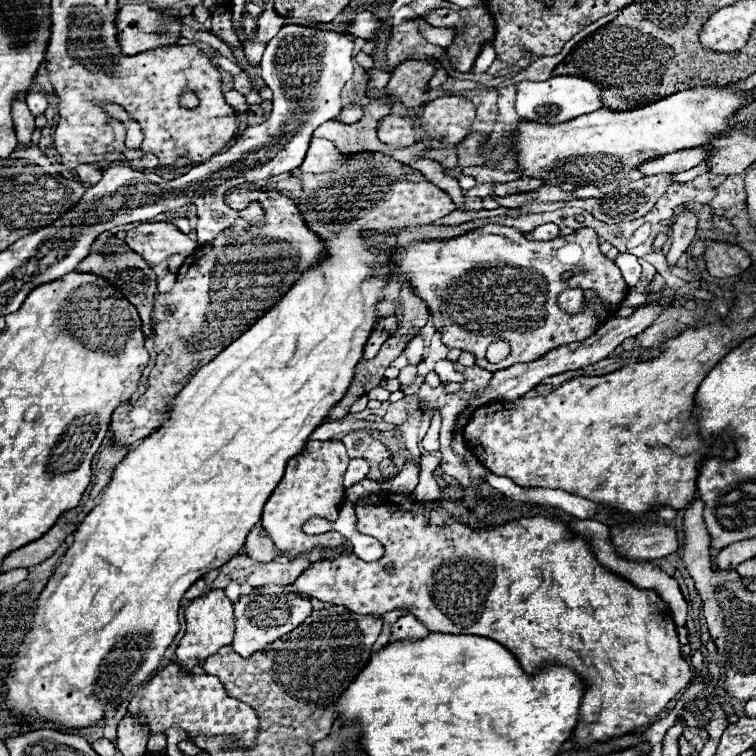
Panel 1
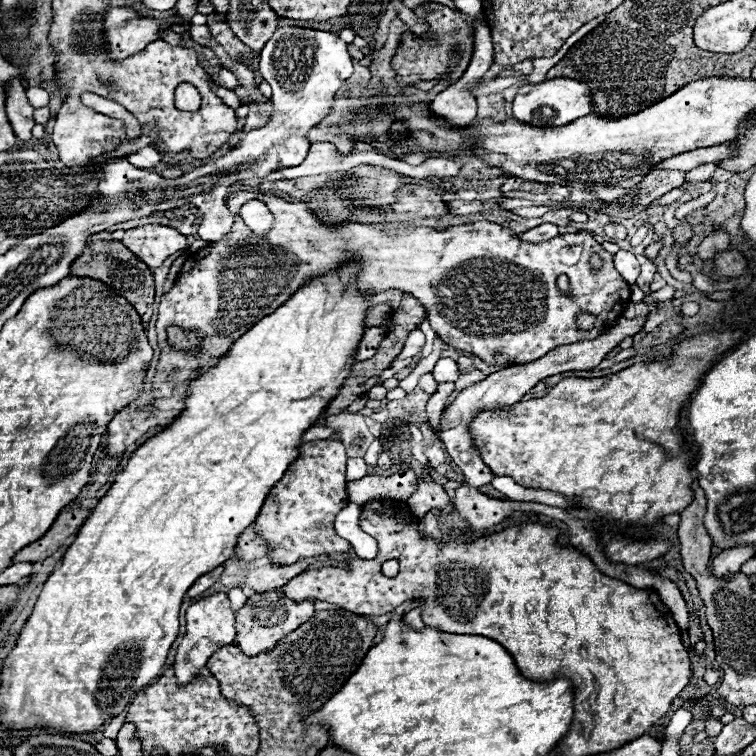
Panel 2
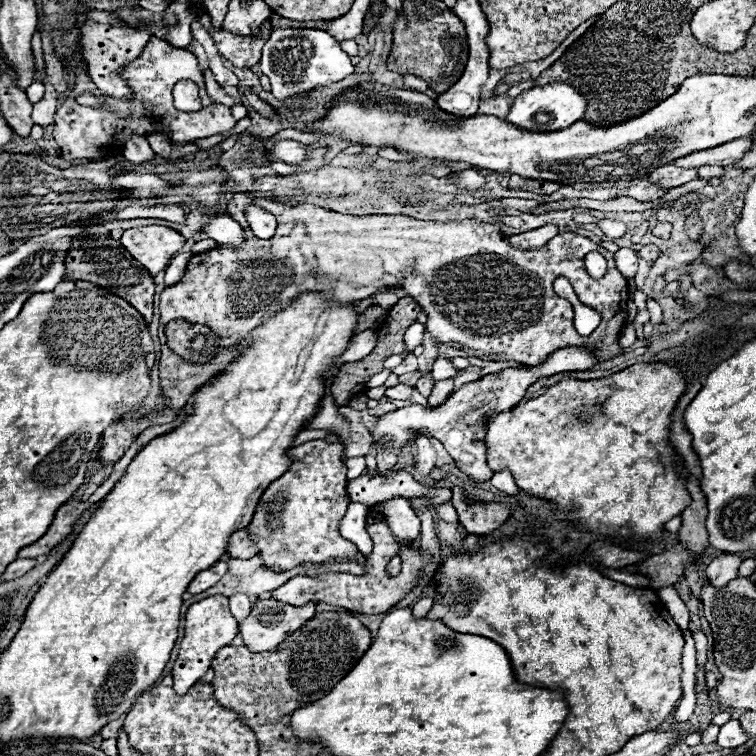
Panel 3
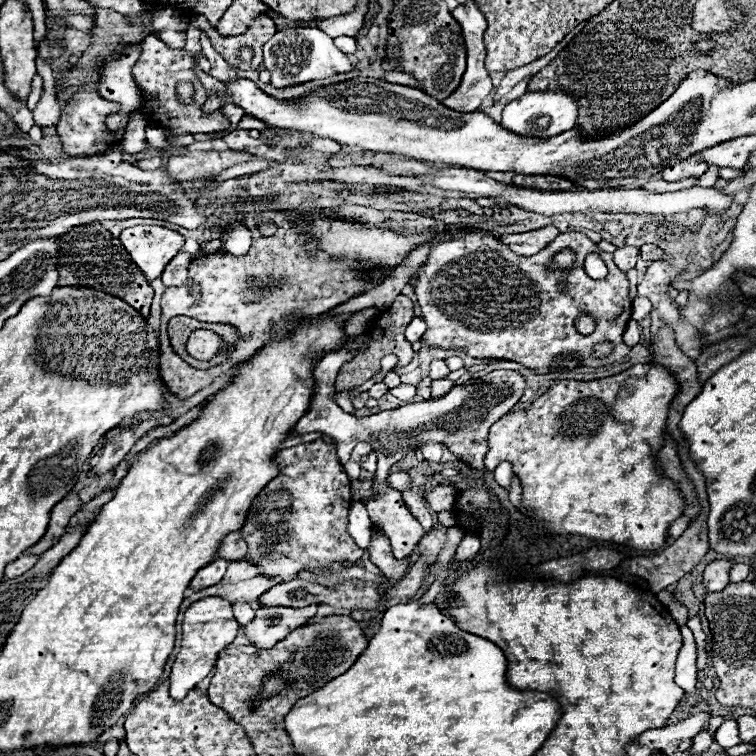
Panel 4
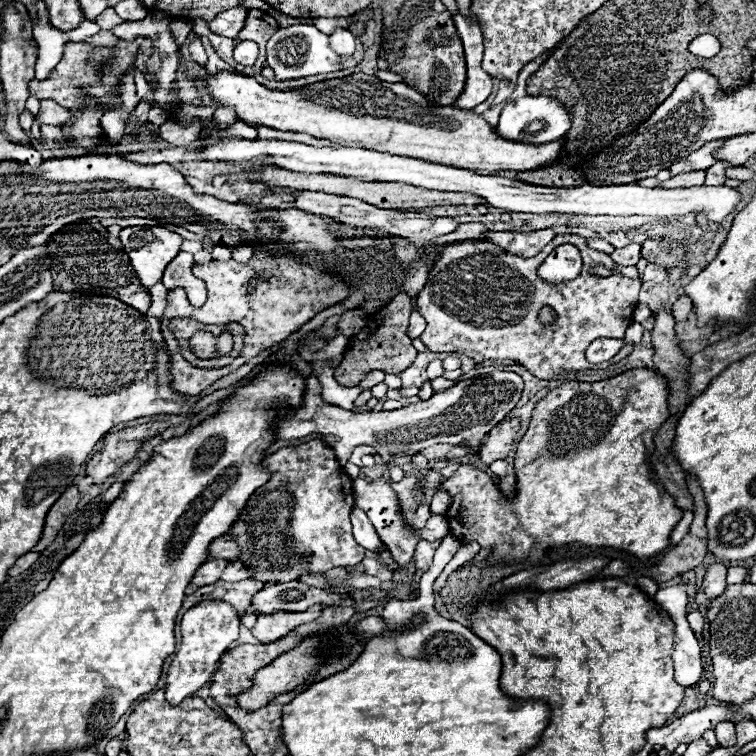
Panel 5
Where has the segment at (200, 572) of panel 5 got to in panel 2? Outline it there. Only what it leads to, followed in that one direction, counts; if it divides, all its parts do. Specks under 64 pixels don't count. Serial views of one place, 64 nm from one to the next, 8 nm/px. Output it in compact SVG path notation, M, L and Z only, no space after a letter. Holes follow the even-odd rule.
M220 564L218 568L214 568L212 572L206 572L206 574L202 574L192 586L190 586L190 590L188 590L188 596L190 598L194 598L194 596L200 596L204 590L208 590L218 578L220 578L220 574L224 572L224 564Z

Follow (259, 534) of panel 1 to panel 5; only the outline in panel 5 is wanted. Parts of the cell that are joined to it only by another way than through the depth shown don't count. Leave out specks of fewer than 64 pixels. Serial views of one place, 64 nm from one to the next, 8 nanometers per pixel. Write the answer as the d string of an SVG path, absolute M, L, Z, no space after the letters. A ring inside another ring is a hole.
M224 534L224 536L218 536L216 540L212 540L212 544L208 548L208 556L222 558L222 560L236 560L240 556L240 548L236 546L232 534Z

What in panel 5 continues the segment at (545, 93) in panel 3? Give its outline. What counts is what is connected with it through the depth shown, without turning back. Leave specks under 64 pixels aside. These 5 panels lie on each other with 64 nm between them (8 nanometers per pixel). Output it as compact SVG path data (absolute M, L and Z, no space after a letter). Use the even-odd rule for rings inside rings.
M524 96L518 100L512 100L504 106L500 114L500 122L496 126L496 134L502 134L502 138L514 140L514 142L524 142L530 146L540 146L548 142L560 140L568 128L570 128L570 114L568 110L558 104L554 98L548 96Z

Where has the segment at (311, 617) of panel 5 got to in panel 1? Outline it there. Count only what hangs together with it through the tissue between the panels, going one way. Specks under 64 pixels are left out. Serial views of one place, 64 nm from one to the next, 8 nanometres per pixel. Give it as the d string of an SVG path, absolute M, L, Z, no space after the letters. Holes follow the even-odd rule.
M264 586L256 588L250 594L244 594L236 604L236 636L232 642L232 648L244 656L250 658L256 650L264 650L264 646L270 646L276 638L282 638L284 634L292 632L300 622L304 622L312 614L312 604L308 598L298 598L292 592L286 592L284 586Z

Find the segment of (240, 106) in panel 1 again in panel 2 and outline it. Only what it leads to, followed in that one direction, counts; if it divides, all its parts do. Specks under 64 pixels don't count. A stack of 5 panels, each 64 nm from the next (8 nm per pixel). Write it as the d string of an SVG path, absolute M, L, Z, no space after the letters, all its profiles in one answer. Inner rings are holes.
M210 80L210 88L212 88L212 92L214 92L216 96L220 96L220 98L224 100L224 104L226 104L226 106L230 106L230 108L238 108L238 106L240 106L240 98L238 98L232 90L220 88L214 80Z

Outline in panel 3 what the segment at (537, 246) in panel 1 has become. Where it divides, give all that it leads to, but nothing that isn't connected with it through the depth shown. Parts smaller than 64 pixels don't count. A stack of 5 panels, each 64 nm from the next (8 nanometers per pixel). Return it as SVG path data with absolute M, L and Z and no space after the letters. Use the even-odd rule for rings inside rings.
M236 194L228 202L228 212L244 228L248 226L244 218L248 204L256 204L276 216L276 234L270 240L260 240L248 230L248 242L238 250L218 246L194 254L184 278L162 292L158 330L162 354L158 366L168 408L150 416L126 416L104 430L98 458L102 466L118 462L146 428L174 422L186 400L220 372L198 370L198 364L186 362L166 346L164 326L176 318L208 324L220 336L218 348L230 348L306 292L316 292L332 302L354 302L398 284L422 306L428 316L426 330L438 344L464 350L482 360L514 360L524 366L540 366L552 352L568 346L592 348L598 362L608 362L624 352L618 336L628 322L628 280L616 270L612 252L576 232L558 234L538 250L518 250L510 246L496 226L476 220L422 222L408 216L360 218L314 204L286 206L252 194ZM592 250L608 260L608 272L598 280L590 278L584 268L584 256ZM558 276L568 278L578 300L602 316L600 326L590 336L580 336L574 330L574 306L554 294L552 284Z

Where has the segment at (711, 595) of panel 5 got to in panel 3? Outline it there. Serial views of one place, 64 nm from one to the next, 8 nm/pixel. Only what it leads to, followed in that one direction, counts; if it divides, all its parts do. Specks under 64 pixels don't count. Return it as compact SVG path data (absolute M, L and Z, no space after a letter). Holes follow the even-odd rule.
M722 554L718 558L714 558L708 566L706 566L706 576L708 582L716 588L724 588L730 580L736 578L738 566L744 558L748 558L750 554Z

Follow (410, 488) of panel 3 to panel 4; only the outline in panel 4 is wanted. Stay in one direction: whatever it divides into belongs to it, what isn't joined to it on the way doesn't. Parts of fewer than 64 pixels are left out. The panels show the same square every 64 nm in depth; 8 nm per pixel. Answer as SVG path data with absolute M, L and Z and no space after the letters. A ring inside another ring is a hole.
M392 472L388 476L388 484L394 488L394 490L404 490L408 484L410 484L410 476L406 472ZM354 480L352 482L352 498L354 500L362 500L370 494L372 488L372 480Z

